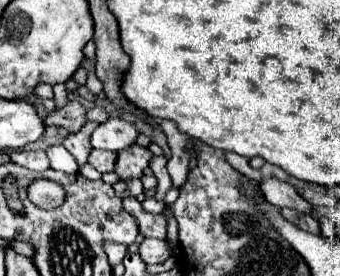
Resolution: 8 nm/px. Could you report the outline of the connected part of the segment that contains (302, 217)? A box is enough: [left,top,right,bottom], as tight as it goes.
[282,208,320,234]

